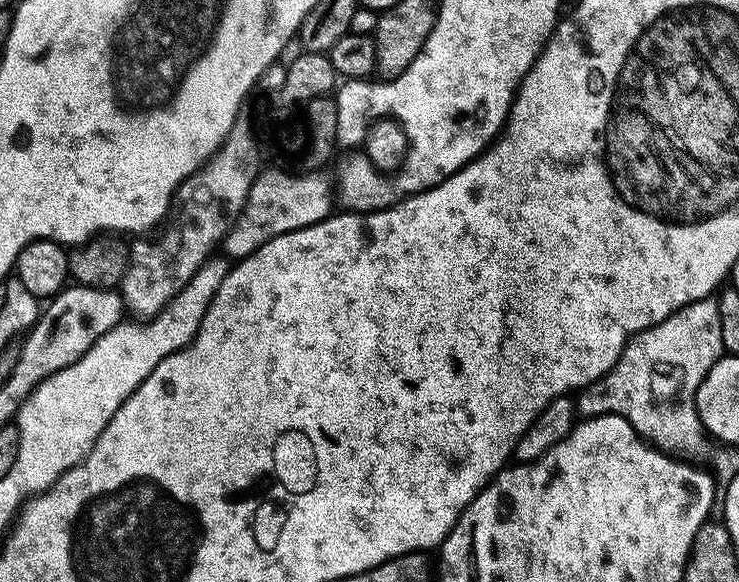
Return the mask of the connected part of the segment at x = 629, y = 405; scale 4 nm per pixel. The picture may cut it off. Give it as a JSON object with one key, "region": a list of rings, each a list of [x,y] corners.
{"region":[[[718,299],[690,302],[670,318],[637,332],[616,365],[575,397],[575,407],[584,418],[626,418],[644,441],[673,458],[700,456],[710,440],[701,409],[692,399],[696,401],[706,374],[723,355]]]}

